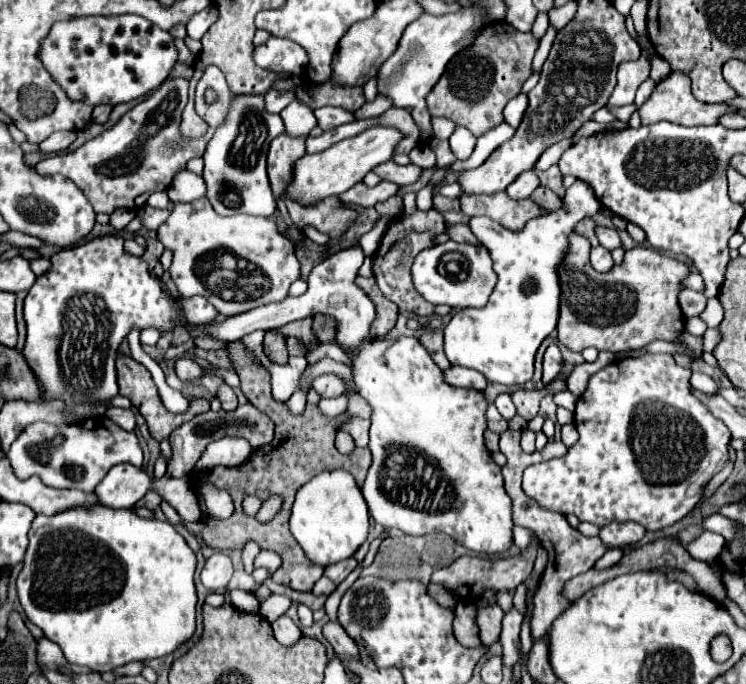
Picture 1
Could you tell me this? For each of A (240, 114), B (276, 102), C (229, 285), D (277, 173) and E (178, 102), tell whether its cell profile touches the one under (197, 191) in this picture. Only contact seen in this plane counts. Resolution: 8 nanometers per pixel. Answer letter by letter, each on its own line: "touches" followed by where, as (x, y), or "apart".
A: touches (205, 184)
B: apart
C: touches (190, 200)
D: apart
E: touches (173, 176)

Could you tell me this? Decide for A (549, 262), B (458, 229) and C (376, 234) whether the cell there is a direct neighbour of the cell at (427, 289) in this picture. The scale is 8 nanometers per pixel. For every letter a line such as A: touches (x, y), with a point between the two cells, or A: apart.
A: touches (495, 285)
B: touches (463, 242)
C: apart

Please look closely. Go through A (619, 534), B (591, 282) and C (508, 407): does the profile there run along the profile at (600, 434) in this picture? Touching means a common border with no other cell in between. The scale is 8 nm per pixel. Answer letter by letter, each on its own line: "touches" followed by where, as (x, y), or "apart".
A: touches (626, 520)
B: touches (680, 364)
C: apart

